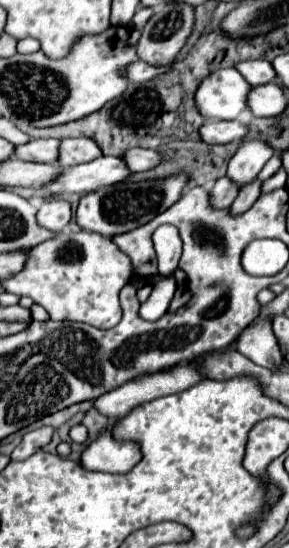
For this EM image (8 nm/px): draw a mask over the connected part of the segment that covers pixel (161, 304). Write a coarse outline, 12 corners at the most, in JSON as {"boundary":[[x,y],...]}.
{"boundary":[[176,281],[156,283],[140,305],[140,317],[158,321],[168,311]]}

